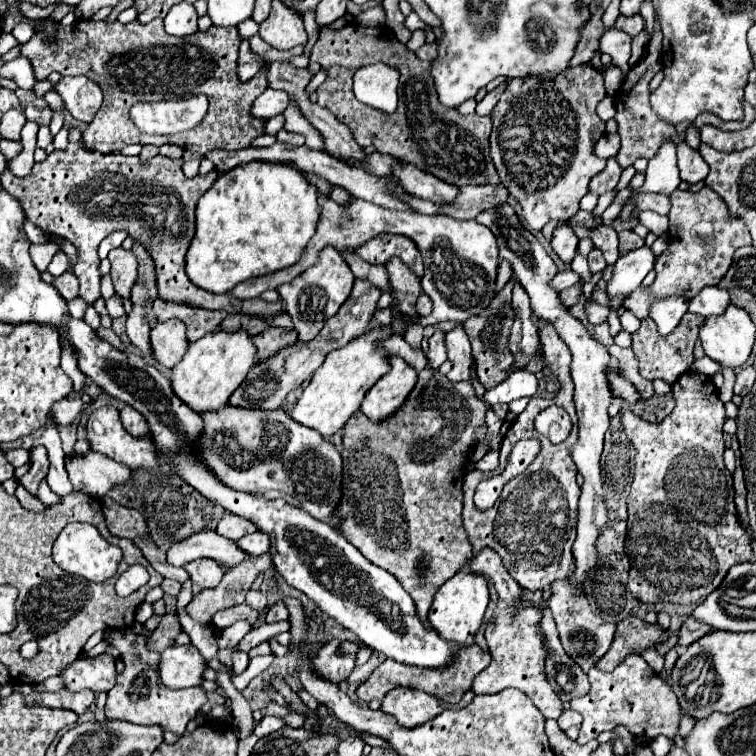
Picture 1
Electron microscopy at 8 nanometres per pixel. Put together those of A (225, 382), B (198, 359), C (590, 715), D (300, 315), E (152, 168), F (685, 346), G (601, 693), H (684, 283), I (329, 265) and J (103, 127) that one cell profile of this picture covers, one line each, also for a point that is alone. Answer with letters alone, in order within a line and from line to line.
A B
C G
D I
E
F
H
J

